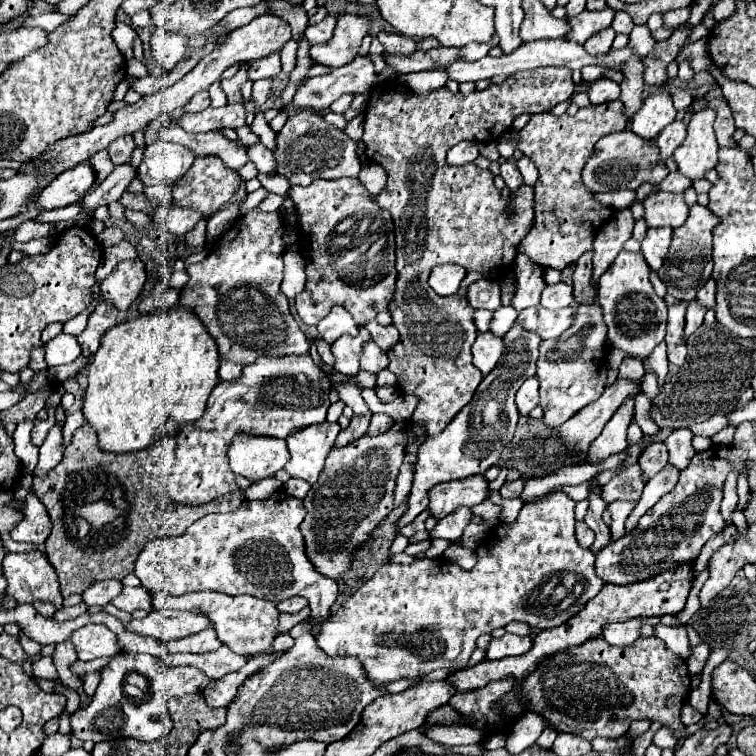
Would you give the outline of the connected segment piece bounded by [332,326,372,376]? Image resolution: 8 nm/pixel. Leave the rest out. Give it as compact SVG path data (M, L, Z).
M358 326L358 336L340 336L332 344L332 354L336 358L336 370L348 376L356 376L360 372L358 368L358 358L362 354L362 348L366 342L370 342L370 332L364 326Z

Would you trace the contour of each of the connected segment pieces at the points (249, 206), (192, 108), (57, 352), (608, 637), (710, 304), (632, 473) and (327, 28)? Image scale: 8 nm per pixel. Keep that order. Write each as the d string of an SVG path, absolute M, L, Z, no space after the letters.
M260 188L260 190L256 190L256 192L248 194L248 196L244 198L244 202L240 204L240 212L238 212L238 216L244 216L244 214L252 212L252 210L260 204L260 200L262 200L264 196L266 196L266 190L264 190L264 188Z
M203 90L202 93L195 94L193 98L184 106L188 112L201 112L210 106L210 98L208 90Z
M60 334L58 338L50 340L46 346L46 362L48 366L62 366L62 364L70 364L80 356L80 344L76 336L70 334Z
M632 620L632 622L626 622L626 624L610 624L603 630L603 638L608 644L614 644L614 646L626 646L626 644L632 644L636 638L640 638L640 620Z
M710 278L708 282L706 282L706 286L702 286L700 290L698 290L698 294L696 294L696 302L698 304L702 304L704 308L708 308L708 310L714 310L714 294L716 294L716 284L714 284L714 280Z
M628 466L624 468L618 476L614 476L604 488L602 488L602 498L606 502L612 500L638 500L644 488L644 480L642 480L642 472L640 466Z
M326 16L320 24L308 26L306 32L304 32L306 40L308 40L312 46L314 46L314 44L324 44L324 42L328 42L328 40L332 38L332 34L334 34L336 22L338 22L338 20L336 20L334 16Z

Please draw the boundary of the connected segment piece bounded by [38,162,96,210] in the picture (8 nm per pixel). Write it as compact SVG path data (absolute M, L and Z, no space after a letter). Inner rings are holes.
M82 162L70 172L62 172L50 188L42 190L42 196L38 196L38 204L44 210L54 210L54 208L64 208L68 204L80 202L84 194L94 186L96 182L96 172L90 162Z

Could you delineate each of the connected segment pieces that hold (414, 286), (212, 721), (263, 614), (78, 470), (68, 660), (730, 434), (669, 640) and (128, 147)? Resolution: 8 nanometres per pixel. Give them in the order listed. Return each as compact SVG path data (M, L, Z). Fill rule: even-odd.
M532 68L510 74L500 84L490 84L484 92L472 92L468 96L452 96L448 88L440 88L428 96L412 94L402 82L390 80L386 84L378 84L372 90L368 110L364 116L364 144L366 156L384 166L388 172L388 184L376 202L392 214L394 232L396 232L396 294L390 302L392 324L400 332L400 344L386 352L388 354L388 370L398 376L398 386L404 394L414 394L418 398L418 406L410 418L410 424L422 424L426 436L438 436L446 424L454 418L454 412L468 404L482 382L482 372L472 364L470 348L478 336L478 328L474 324L474 308L470 306L466 292L472 282L480 278L498 278L506 276L514 266L514 258L518 256L518 244L530 232L534 224L534 190L530 186L520 186L516 190L516 210L508 212L506 208L512 204L510 196L502 196L500 190L492 182L492 172L482 170L476 164L466 166L448 166L446 152L462 142L476 140L484 142L486 136L500 136L510 130L514 116L518 114L538 114L546 112L558 102L568 100L574 94L572 70L570 68ZM438 264L460 264L466 268L466 278L454 296L438 296L428 286L430 270Z
M202 692L170 698L168 708L180 740L196 740L204 730L214 730L226 720L226 708L210 708Z
M154 592L154 608L156 610L190 610L190 612L202 612L206 614L218 638L236 654L242 656L256 656L270 648L276 626L278 626L278 608L270 600L260 600L254 596L230 596L222 592L196 592L196 594L182 594L182 596L170 596L166 592Z
M84 424L74 432L70 448L64 452L64 460L54 468L46 478L34 478L32 492L44 500L44 506L50 514L52 520L52 534L48 536L44 550L58 574L60 591L63 597L72 594L84 594L90 584L114 578L122 580L126 574L134 572L134 562L138 554L142 552L144 544L154 538L168 538L182 534L192 522L206 514L214 512L234 512L242 502L244 502L244 492L228 492L224 496L218 496L206 504L198 506L188 506L188 504L176 504L176 502L166 502L166 476L172 472L172 466L176 462L174 450L168 450L164 446L154 446L146 448L142 452L130 452L130 454L110 454L102 452L96 446L96 432Z
M62 642L62 644L58 644L52 658L54 658L54 666L56 666L56 670L58 670L60 680L62 680L66 686L70 686L72 690L76 690L76 692L82 690L84 684L82 684L80 676L72 674L72 670L70 670L70 666L78 660L78 654L76 654L74 644L72 644L72 642Z
M728 426L722 429L720 432L718 432L718 434L715 434L713 437L711 437L713 444L716 444L716 446L728 446L732 444L735 431L736 428L733 426Z
M659 624L655 627L655 636L664 640L667 648L681 658L690 656L690 642L684 625L679 628L670 628Z
M120 136L118 140L110 142L108 154L110 154L110 158L112 158L114 164L124 164L124 162L130 160L134 148L136 148L136 144L134 144L132 136Z

